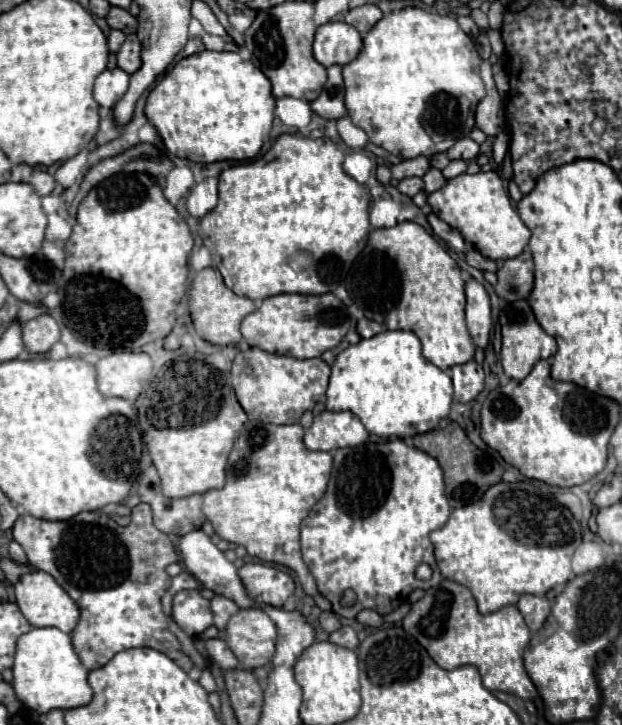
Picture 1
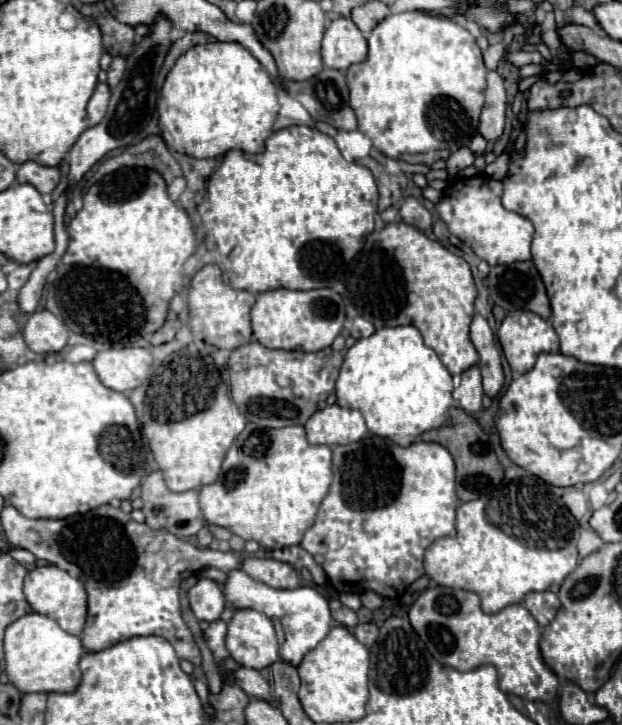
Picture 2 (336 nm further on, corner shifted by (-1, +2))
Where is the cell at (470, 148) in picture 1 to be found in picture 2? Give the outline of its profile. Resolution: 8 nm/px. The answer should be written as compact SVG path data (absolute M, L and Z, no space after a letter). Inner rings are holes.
M461 148L461 150L453 152L453 154L447 158L447 170L449 170L449 174L451 174L449 180L453 180L455 176L459 176L463 168L467 168L467 166L473 164L473 160L475 160L475 154L473 154L469 148Z

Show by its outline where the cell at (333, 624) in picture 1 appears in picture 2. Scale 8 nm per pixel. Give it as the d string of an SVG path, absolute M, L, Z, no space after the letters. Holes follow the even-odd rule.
M329 600L329 608L331 608L331 616L333 616L333 620L337 624L347 626L347 628L355 628L357 626L357 614L351 608L343 606L339 600Z

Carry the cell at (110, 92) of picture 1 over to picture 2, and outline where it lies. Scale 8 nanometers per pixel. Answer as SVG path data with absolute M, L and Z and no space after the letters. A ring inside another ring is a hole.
M99 82L95 86L95 92L87 104L87 114L89 114L89 120L91 120L91 126L95 126L97 122L101 122L101 118L105 116L107 112L107 104L109 104L109 98L111 98L111 90L105 82Z

